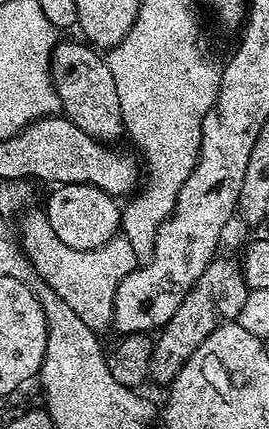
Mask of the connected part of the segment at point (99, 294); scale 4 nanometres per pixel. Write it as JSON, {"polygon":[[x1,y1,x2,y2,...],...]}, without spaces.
{"polygon":[[39,205,22,215,17,231,22,251,29,259,34,274,55,290,88,328,102,332,114,318,119,282,139,263,130,239,118,233,99,249,72,249,56,236,44,208]]}

